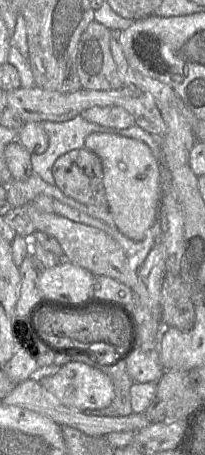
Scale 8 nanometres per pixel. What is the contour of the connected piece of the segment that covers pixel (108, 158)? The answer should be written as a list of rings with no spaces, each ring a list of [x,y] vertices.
[[[92,133],[85,139],[85,147],[94,152],[102,162],[103,185],[116,228],[133,241],[142,240],[149,228],[157,222],[161,196],[161,164],[150,147],[139,140],[111,133]]]

